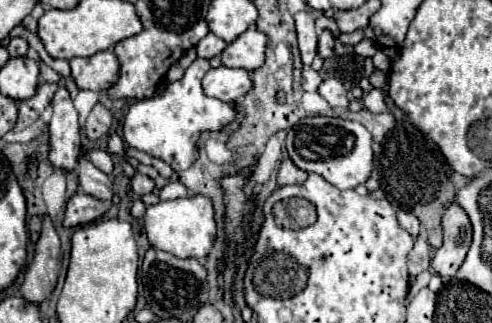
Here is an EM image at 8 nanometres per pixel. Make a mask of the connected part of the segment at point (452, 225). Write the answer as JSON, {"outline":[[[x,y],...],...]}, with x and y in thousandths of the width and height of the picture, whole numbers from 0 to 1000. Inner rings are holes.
{"outline":[[[923,622],[898,672],[902,759],[886,777],[878,827],[894,858],[923,858],[947,802],[959,752],[959,690],[947,653]]]}

